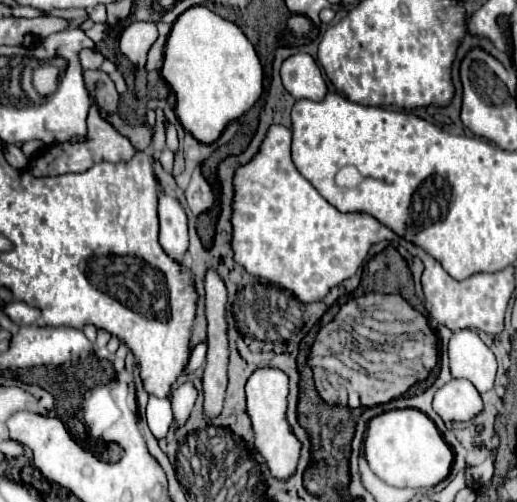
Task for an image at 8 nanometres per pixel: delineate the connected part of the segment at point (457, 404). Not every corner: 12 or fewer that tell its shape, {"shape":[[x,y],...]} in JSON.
{"shape":[[449,380],[435,392],[443,420],[467,422],[483,408],[467,380]]}

